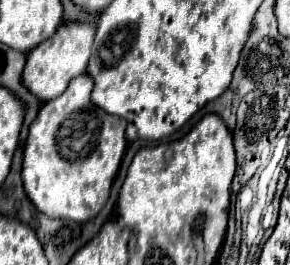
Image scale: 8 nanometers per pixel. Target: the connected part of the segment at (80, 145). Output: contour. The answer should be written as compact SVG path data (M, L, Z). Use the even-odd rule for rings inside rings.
M83 74L81 78L73 78L67 86L65 94L45 102L29 128L25 154L23 154L23 184L29 200L49 218L73 218L73 222L89 222L93 220L109 198L109 190L113 178L119 170L127 138L125 138L125 122L121 118L109 116L103 110L93 110L89 100L93 88L93 80Z

